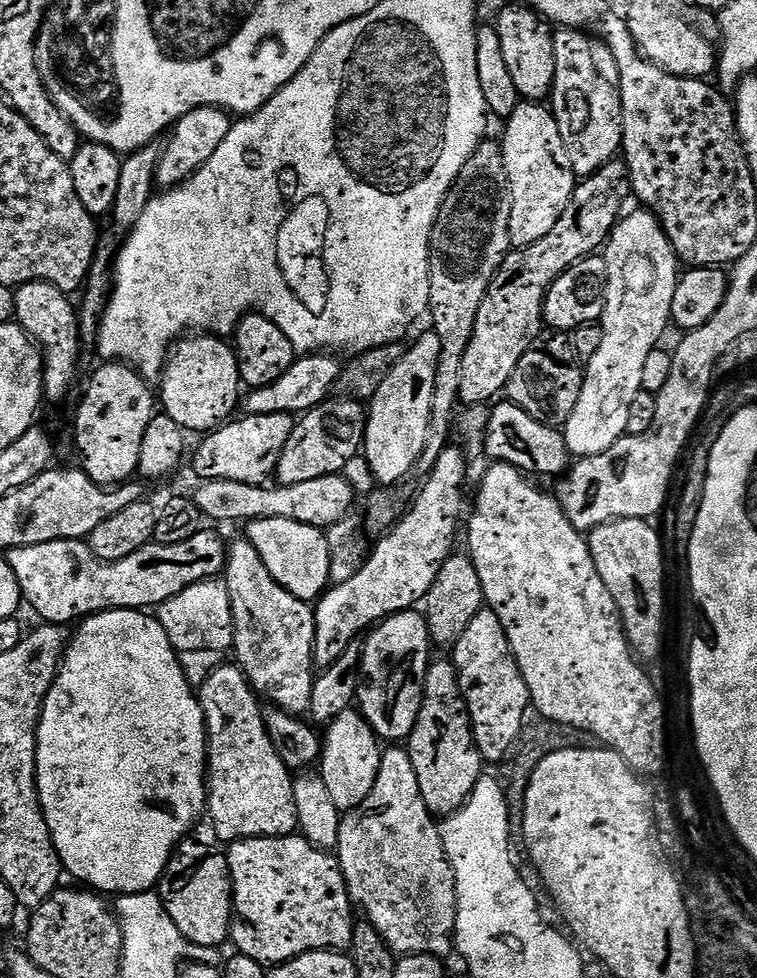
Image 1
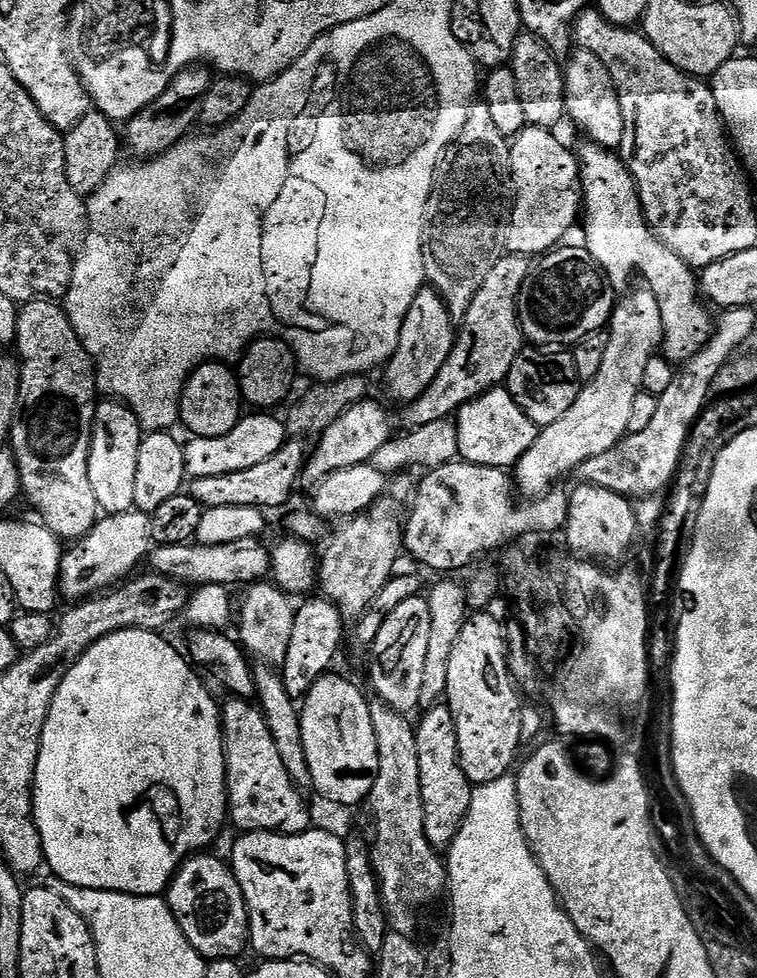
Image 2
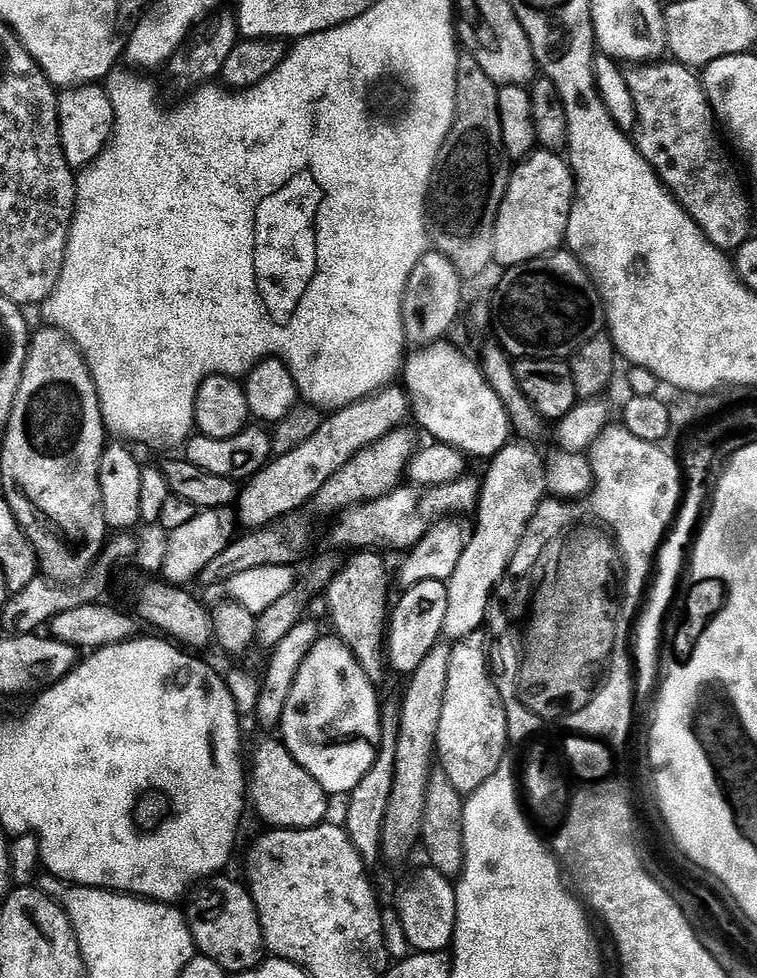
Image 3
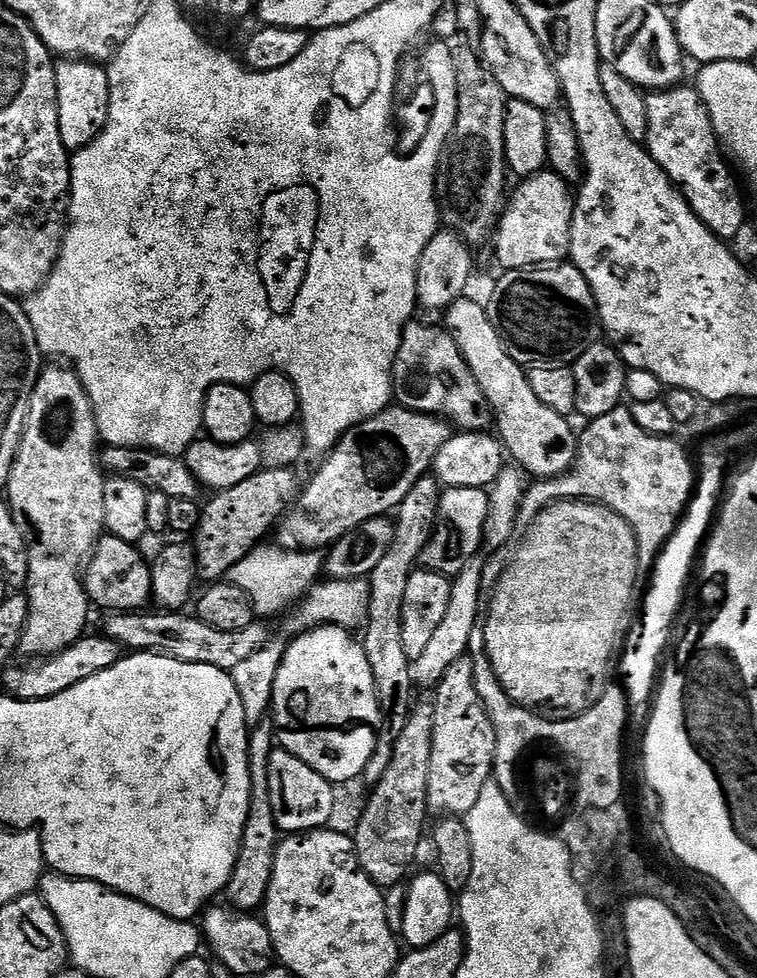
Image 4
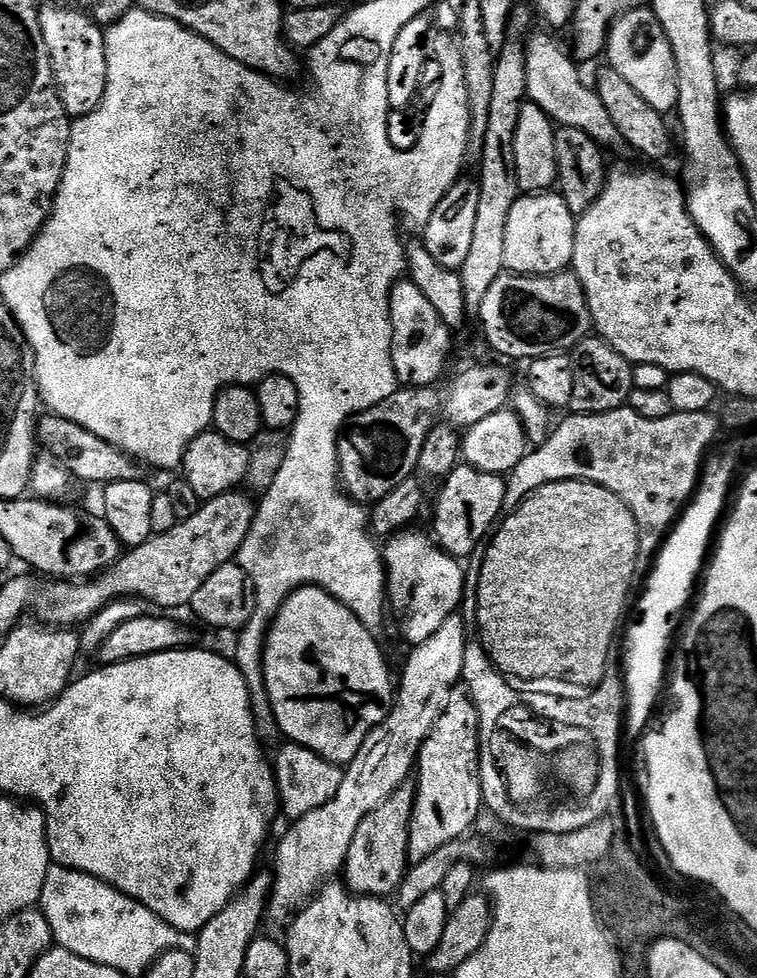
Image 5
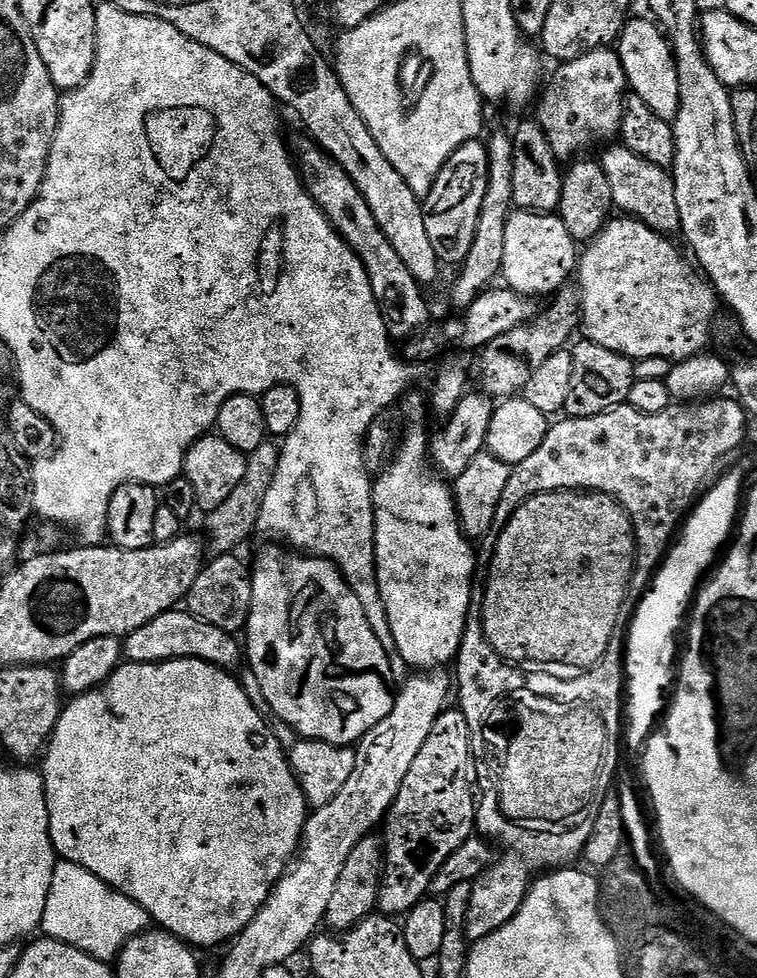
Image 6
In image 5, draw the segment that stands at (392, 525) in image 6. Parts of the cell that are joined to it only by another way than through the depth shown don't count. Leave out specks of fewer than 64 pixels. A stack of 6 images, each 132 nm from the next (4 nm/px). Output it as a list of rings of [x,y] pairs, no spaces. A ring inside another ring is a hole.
[[[404,530],[393,535],[387,541],[383,549],[384,567],[386,569],[386,600],[390,605],[390,612],[396,615],[396,620],[400,623],[400,632],[409,640],[409,645],[415,646],[426,642],[446,618],[457,615],[464,599],[464,578],[465,569],[460,569],[461,561],[457,557],[443,552],[440,545],[436,543],[431,535],[423,536],[420,532]]]

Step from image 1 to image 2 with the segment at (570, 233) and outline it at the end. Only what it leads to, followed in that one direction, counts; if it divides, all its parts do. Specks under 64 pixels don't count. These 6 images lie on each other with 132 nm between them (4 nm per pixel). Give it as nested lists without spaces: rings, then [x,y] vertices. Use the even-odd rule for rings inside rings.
[[[504,254],[484,275],[478,294],[474,294],[463,320],[459,321],[456,342],[442,370],[438,370],[432,385],[417,400],[411,401],[413,425],[447,420],[467,400],[478,398],[482,393],[499,388],[507,381],[514,366],[514,358],[518,358],[521,348],[526,344],[524,331],[518,322],[516,299],[529,271],[529,257]]]

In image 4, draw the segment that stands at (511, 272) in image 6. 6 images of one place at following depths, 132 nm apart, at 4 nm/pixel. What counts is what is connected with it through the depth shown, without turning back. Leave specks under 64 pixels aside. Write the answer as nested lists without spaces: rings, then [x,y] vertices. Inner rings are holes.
[[[551,170],[537,172],[535,176],[521,179],[517,184],[520,185],[517,186],[516,193],[513,196],[511,193],[494,229],[496,260],[501,264],[501,269],[537,268],[539,264],[558,264],[567,261],[572,247],[572,210],[574,207],[574,196],[570,191],[570,185]]]

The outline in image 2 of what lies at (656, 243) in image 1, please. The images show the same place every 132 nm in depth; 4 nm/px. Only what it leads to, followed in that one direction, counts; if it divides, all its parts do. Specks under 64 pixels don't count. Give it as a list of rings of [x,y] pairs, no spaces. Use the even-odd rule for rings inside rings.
[[[647,290],[629,291],[624,301],[617,303],[612,310],[612,319],[607,325],[608,345],[606,346],[606,362],[602,362],[602,370],[592,380],[581,387],[578,398],[558,422],[543,425],[537,431],[534,446],[522,454],[522,458],[514,466],[514,484],[521,497],[542,496],[553,487],[555,480],[563,478],[567,472],[575,473],[582,462],[586,462],[594,454],[606,454],[613,446],[623,440],[630,426],[630,413],[634,407],[634,398],[643,389],[642,370],[646,362],[661,347],[664,327],[662,316],[658,310],[658,302],[654,294]]]

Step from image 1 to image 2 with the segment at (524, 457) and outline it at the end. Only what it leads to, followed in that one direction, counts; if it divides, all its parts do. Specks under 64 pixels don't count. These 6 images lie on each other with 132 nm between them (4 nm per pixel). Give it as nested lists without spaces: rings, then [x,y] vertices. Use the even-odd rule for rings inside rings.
[[[507,387],[491,388],[478,398],[467,400],[455,413],[454,423],[458,434],[459,459],[478,466],[511,469],[534,446],[537,424],[514,402]]]

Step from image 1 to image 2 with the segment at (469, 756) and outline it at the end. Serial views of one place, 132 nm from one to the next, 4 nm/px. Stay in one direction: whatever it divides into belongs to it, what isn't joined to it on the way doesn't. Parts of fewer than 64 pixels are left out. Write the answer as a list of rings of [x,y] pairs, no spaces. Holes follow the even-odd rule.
[[[437,702],[425,712],[428,713],[416,724],[416,737],[426,838],[432,848],[447,850],[462,830],[464,819],[470,810],[474,786],[468,781],[460,765],[458,730],[454,730],[454,714],[447,703]]]

